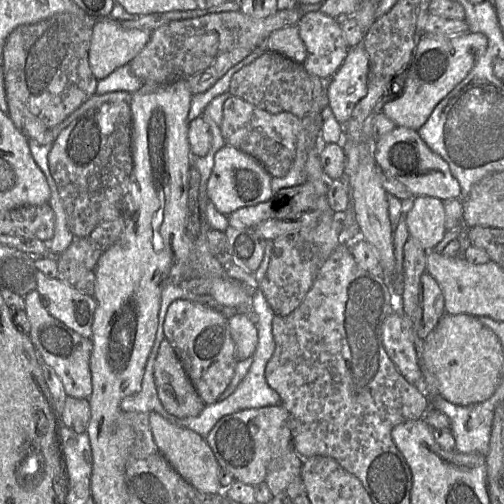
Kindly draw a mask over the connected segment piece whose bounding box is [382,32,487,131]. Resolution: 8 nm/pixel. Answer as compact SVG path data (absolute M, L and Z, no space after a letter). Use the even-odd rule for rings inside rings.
M482 33L420 36L407 69L401 94L388 101L382 112L398 127L418 130L427 121L436 105L469 74L487 49L487 38Z

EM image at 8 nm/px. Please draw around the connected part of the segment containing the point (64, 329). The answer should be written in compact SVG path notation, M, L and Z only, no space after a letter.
M37 289L25 297L25 312L31 328L29 338L42 362L60 379L67 396L89 399L92 393L90 357L93 343L51 316Z

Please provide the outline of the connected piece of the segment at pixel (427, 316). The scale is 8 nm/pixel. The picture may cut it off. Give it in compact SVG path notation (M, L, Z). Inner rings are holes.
M427 272L420 279L419 301L414 326L417 336L424 340L445 314L444 296L437 281Z

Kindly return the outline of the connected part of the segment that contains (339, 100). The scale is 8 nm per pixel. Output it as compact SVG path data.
M362 44L351 47L339 70L328 80L328 106L336 120L345 124L356 104L367 94L369 57Z

